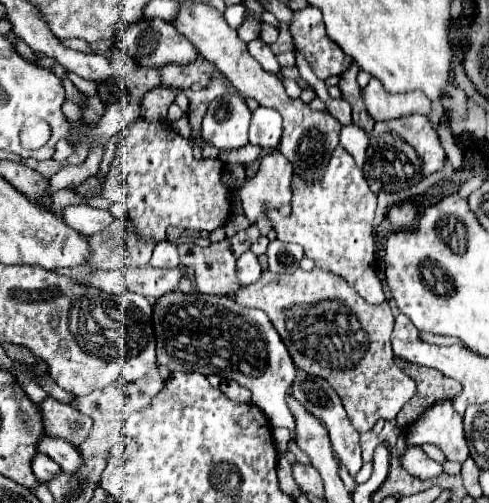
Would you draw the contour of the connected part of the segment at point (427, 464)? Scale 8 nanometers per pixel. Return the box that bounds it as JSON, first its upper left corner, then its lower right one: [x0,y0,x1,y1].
[400,446,442,480]

